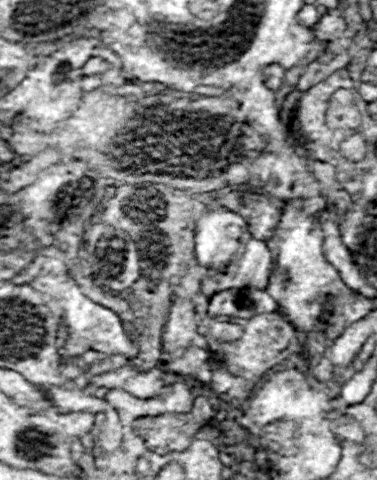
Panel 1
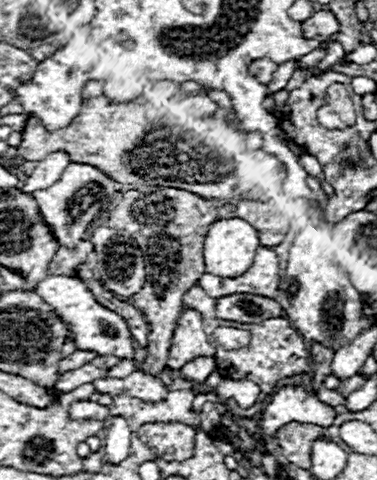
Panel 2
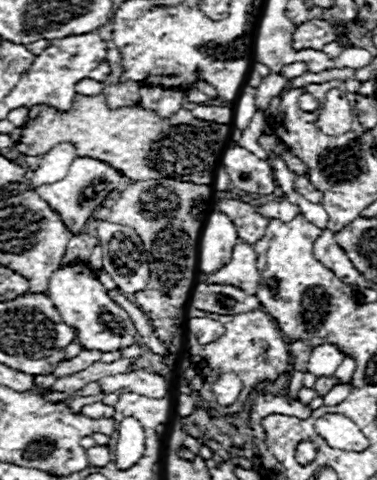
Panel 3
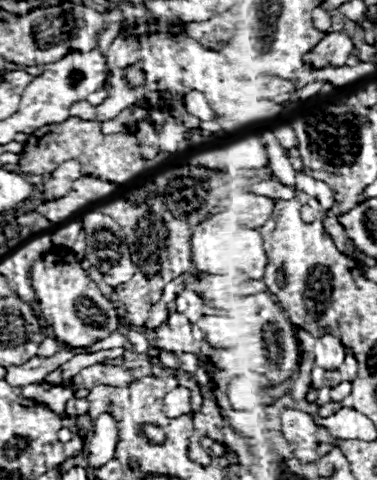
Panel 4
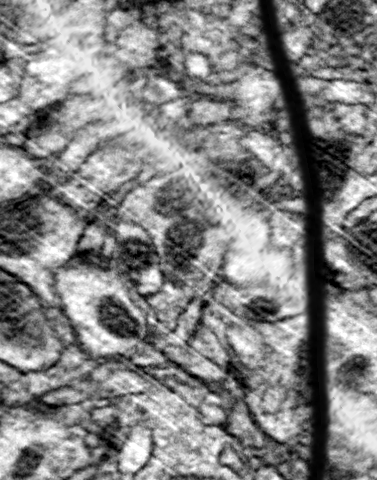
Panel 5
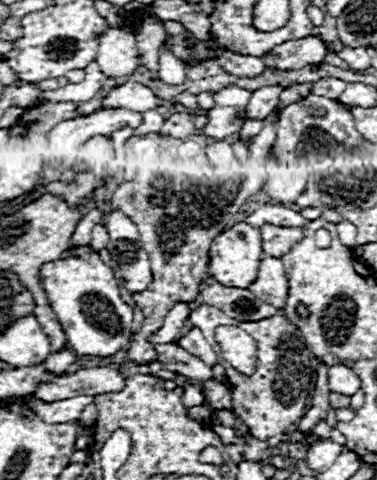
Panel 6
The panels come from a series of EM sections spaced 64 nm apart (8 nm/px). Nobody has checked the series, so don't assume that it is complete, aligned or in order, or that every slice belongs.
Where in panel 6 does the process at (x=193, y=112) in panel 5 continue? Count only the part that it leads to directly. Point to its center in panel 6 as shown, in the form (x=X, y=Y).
(x=180, y=125)

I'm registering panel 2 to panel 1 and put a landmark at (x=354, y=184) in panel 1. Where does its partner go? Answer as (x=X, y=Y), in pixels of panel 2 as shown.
(x=346, y=178)

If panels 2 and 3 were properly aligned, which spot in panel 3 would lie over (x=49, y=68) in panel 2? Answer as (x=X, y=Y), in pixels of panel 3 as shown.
(x=50, y=64)

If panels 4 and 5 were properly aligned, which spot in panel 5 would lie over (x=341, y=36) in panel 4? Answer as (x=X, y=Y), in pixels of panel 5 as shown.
(x=303, y=27)

